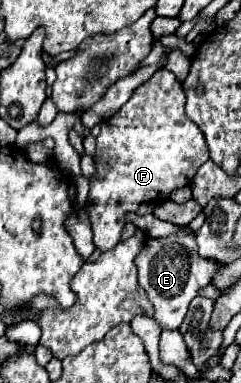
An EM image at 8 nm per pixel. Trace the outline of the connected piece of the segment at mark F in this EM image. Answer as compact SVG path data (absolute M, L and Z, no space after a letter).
M167 68L157 70L145 84L141 84L127 104L121 110L101 124L101 134L97 136L97 150L95 150L95 166L97 176L91 180L89 190L89 220L93 226L93 240L95 246L105 252L111 250L119 242L121 228L125 226L125 214L135 212L141 202L161 202L167 200L169 194L181 186L189 186L197 168L209 160L207 142L203 132L195 122L191 122L185 114L185 94L183 86L175 78L173 72Z

